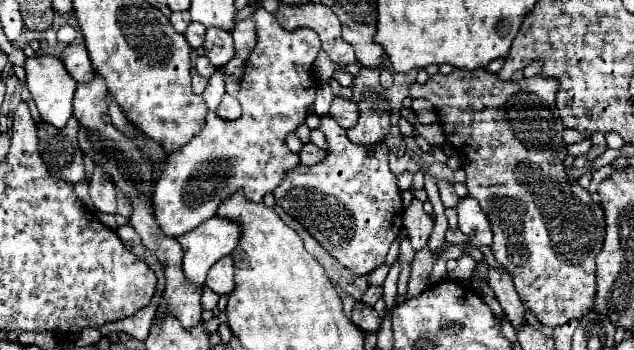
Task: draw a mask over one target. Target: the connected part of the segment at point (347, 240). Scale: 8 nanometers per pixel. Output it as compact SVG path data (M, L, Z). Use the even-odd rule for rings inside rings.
M331 116L321 118L321 132L329 142L327 158L321 164L299 164L287 172L273 196L331 256L357 276L365 276L385 262L389 246L403 228L403 202L397 178L387 166L389 152L381 144L375 144L375 154L367 154L365 146L353 144Z

